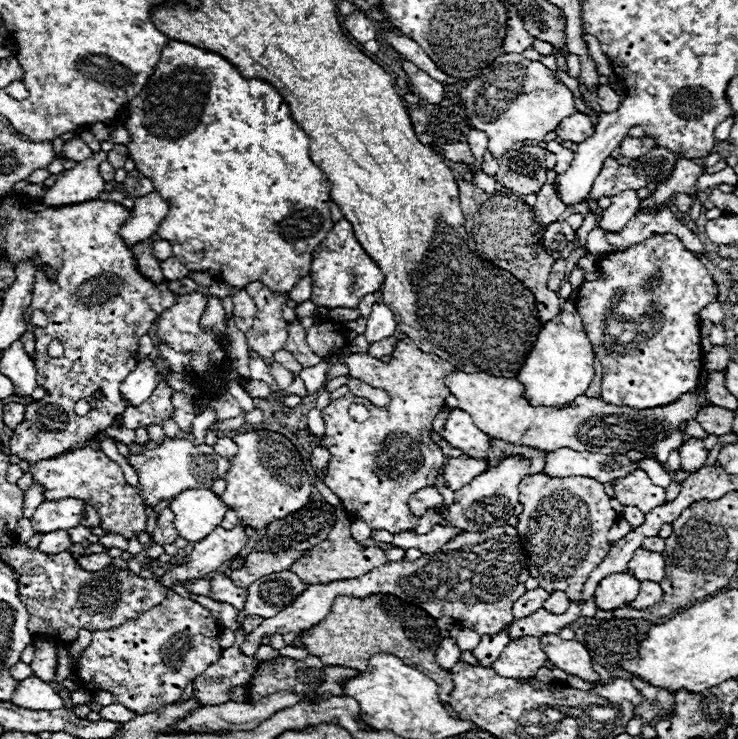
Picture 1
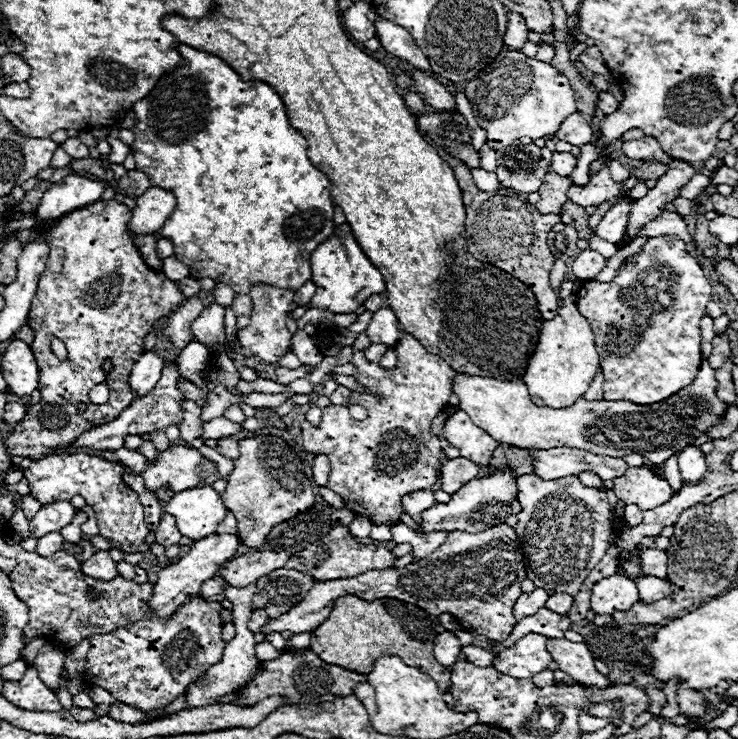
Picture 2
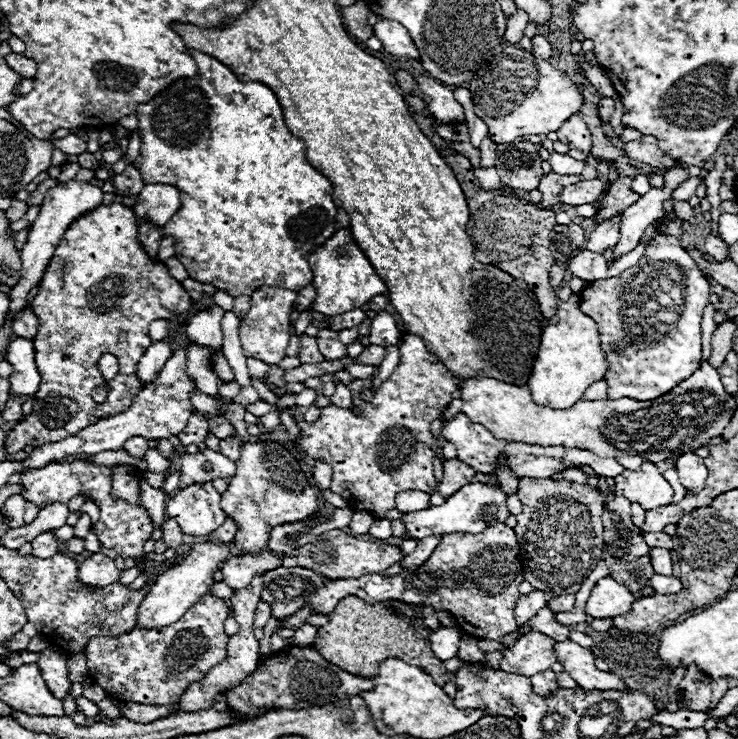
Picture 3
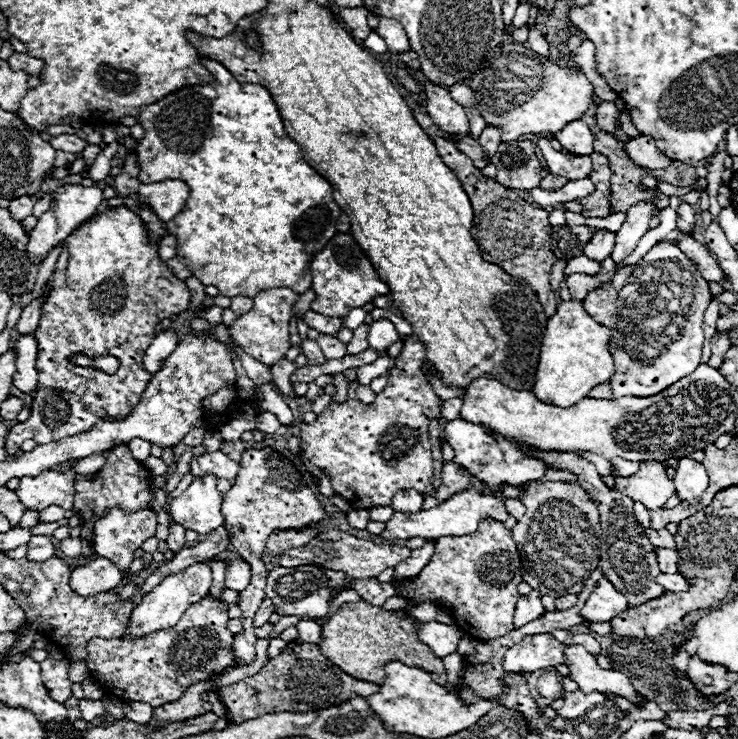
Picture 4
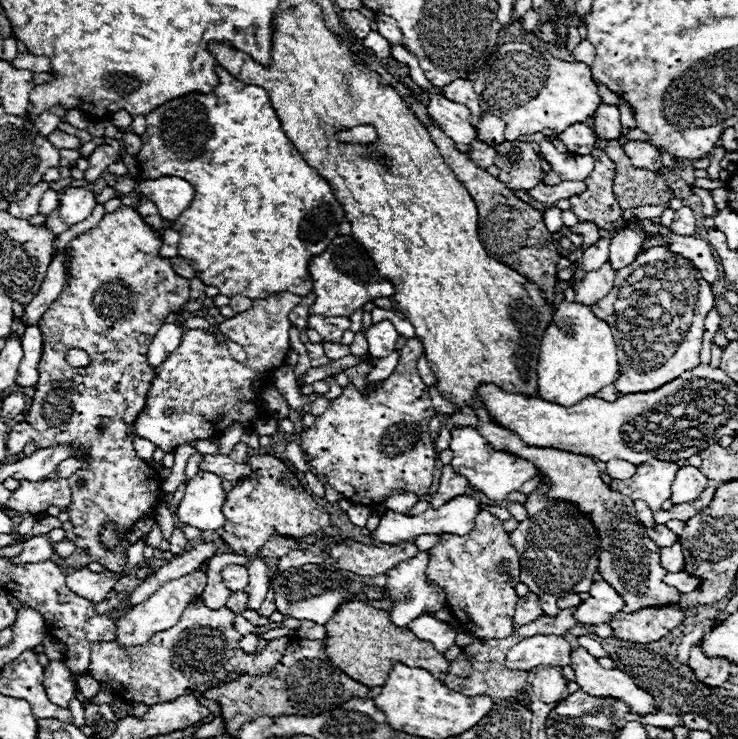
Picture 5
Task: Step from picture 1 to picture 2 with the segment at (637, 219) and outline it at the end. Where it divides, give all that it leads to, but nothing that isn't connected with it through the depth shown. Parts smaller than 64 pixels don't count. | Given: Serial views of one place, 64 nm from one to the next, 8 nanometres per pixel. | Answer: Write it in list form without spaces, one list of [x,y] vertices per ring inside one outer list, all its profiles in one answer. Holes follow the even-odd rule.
[[[666,212],[660,218],[654,218],[652,222],[648,222],[648,226],[644,226],[644,232],[640,232],[640,236],[676,236],[684,242],[690,242],[690,232],[688,226],[684,224],[684,220],[676,214],[676,212]]]

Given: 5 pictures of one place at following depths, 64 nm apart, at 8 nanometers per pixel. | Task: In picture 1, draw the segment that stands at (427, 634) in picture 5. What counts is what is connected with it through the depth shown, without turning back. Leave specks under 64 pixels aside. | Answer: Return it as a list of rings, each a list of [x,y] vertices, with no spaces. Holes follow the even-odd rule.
[[[442,638],[440,646],[436,650],[436,662],[440,662],[440,666],[450,670],[460,660],[460,654],[462,654],[462,650],[458,648],[454,638]]]

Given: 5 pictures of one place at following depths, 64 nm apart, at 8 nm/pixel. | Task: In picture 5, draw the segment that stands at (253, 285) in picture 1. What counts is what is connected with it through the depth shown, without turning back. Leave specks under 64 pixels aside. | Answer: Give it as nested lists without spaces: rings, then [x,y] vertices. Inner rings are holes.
[[[274,294],[266,300],[254,300],[250,310],[214,326],[228,342],[236,342],[244,348],[244,364],[234,360],[226,342],[219,343],[208,330],[186,330],[178,350],[156,368],[152,390],[148,390],[148,404],[136,420],[134,434],[152,440],[164,452],[174,452],[178,446],[190,444],[192,440],[220,436],[234,422],[254,430],[260,420],[270,416],[262,398],[264,388],[270,384],[268,378],[272,372],[268,370],[278,370],[286,362],[290,350],[288,314],[298,304],[300,296],[296,294]]]

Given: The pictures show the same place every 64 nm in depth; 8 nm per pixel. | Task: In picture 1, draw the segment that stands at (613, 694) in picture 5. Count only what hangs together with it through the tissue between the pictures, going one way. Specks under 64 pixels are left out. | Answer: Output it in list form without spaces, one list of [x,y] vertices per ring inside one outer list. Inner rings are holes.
[[[546,634],[544,638],[544,652],[548,654],[548,660],[564,670],[566,674],[578,676],[584,682],[598,682],[600,676],[592,668],[592,658],[582,642],[576,640],[562,640],[556,634]]]

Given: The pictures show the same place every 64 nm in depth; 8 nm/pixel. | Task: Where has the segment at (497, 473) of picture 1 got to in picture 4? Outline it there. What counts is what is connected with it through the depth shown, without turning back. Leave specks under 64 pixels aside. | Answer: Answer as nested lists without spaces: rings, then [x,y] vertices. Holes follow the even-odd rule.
[[[462,490],[460,494],[454,494],[452,498],[448,498],[446,502],[442,502],[436,508],[430,510],[420,510],[416,514],[392,514],[392,518],[386,522],[384,532],[380,534],[384,540],[396,542],[396,540],[410,540],[410,538],[440,538],[440,536],[464,536],[464,534],[472,534],[482,518],[496,518],[500,522],[506,522],[510,518],[510,514],[504,508],[504,502],[500,496],[484,496],[476,490]]]

